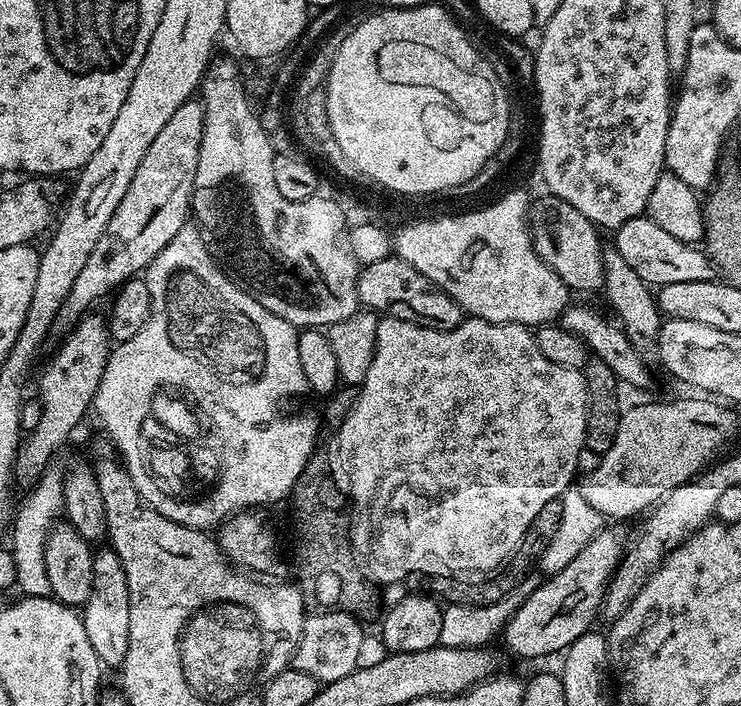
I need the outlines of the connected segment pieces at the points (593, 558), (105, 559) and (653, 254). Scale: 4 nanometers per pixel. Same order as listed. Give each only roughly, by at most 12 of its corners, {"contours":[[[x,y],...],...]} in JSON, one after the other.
{"contours":[[[601,528],[502,631],[514,655],[563,653],[595,625],[626,535]],[[111,547],[92,553],[82,606],[86,638],[105,669],[130,640],[130,586]],[[646,214],[615,229],[614,247],[649,286],[713,279],[697,245]]]}

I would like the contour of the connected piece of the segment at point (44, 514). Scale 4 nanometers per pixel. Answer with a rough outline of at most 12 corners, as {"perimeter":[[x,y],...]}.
{"perimeter":[[45,471],[14,517],[16,584],[50,586],[44,539],[64,507],[60,472]]}

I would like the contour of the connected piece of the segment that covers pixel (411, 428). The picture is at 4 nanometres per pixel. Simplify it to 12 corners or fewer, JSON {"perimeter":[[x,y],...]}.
{"perimeter":[[381,315],[326,451],[380,586],[495,573],[577,479],[581,369]]}

